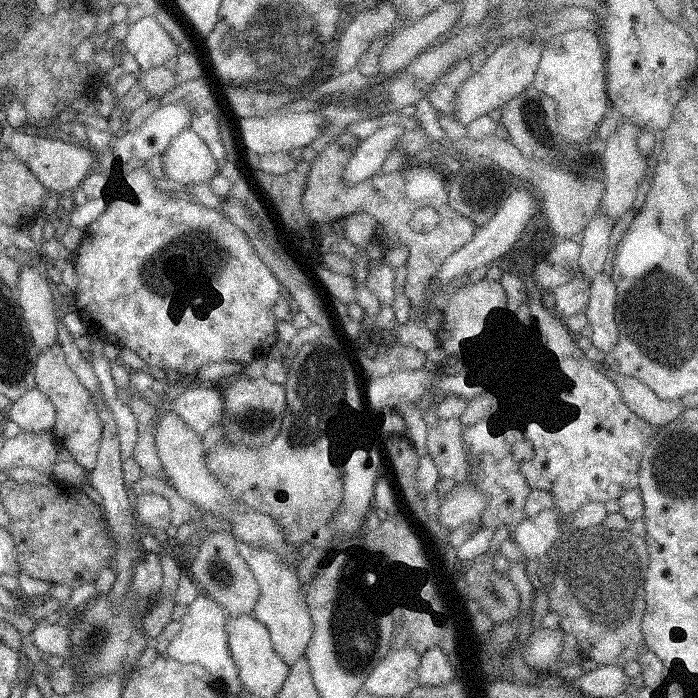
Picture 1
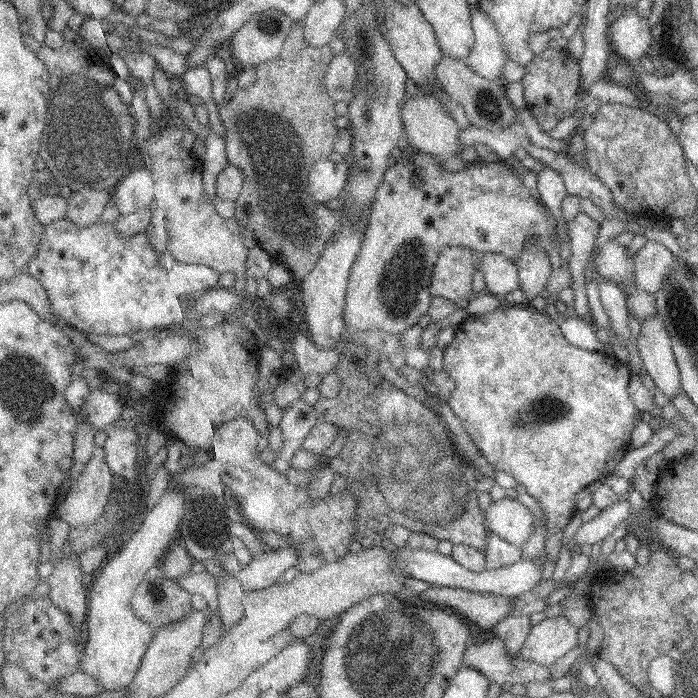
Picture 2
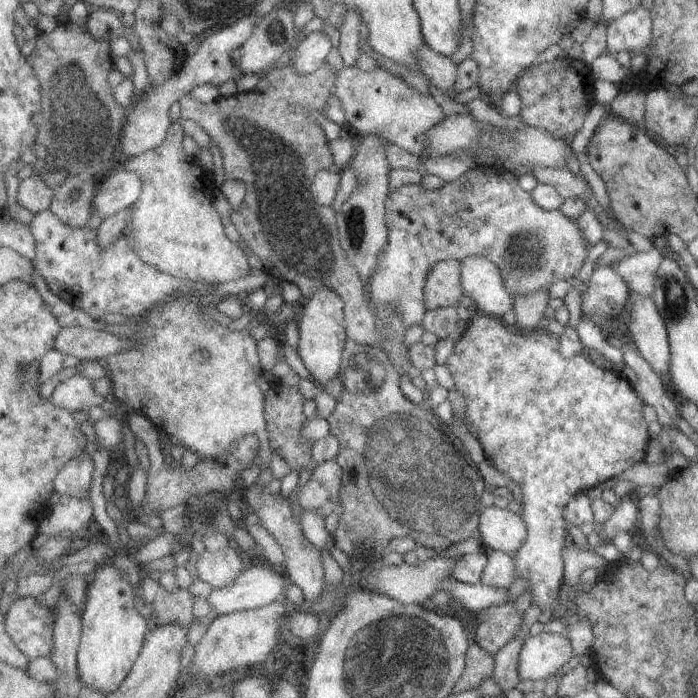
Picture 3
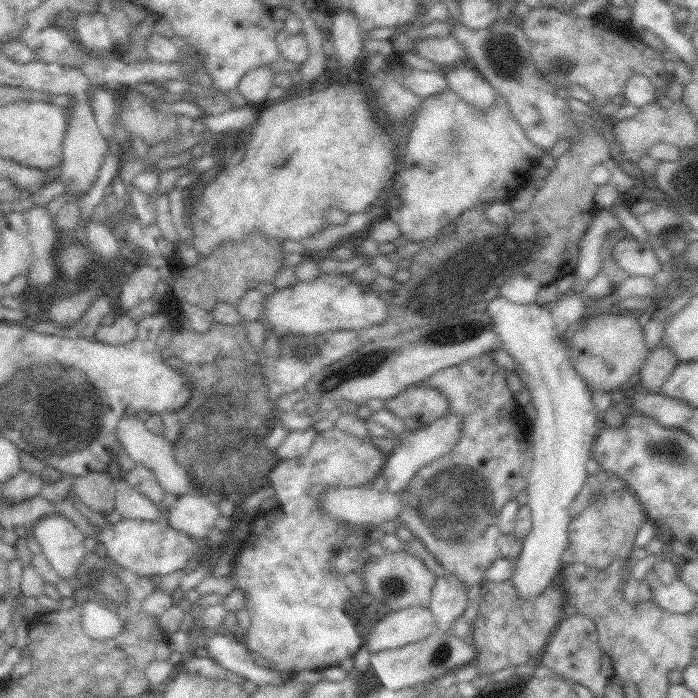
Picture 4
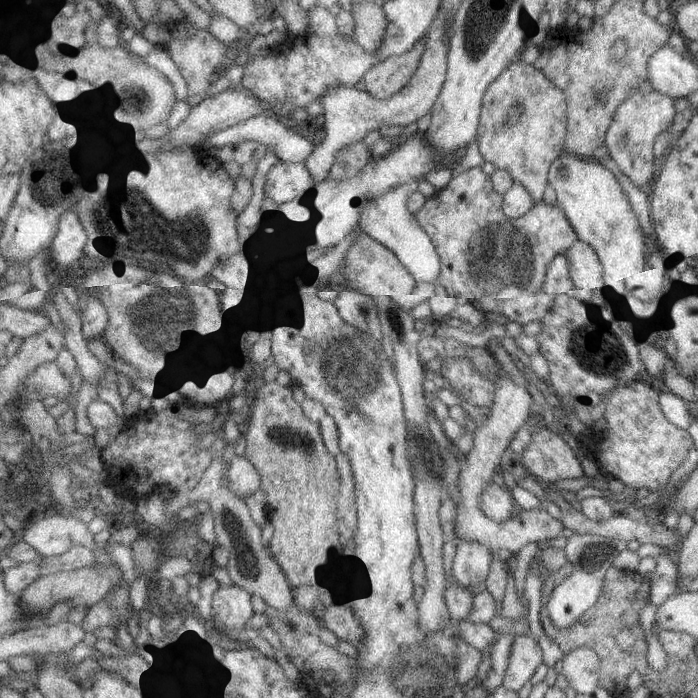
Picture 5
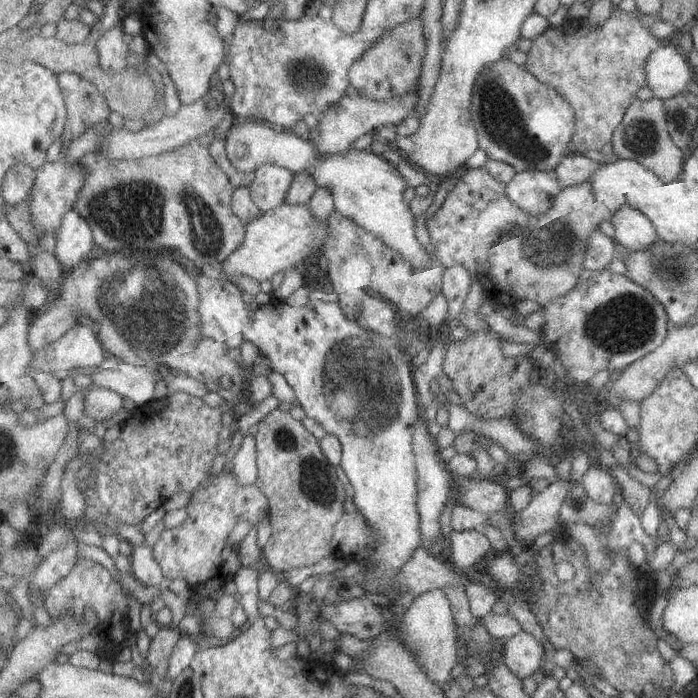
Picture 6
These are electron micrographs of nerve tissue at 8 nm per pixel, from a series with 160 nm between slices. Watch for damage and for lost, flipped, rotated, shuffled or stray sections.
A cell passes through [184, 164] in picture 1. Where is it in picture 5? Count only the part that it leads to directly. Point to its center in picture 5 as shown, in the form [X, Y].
[498, 503]

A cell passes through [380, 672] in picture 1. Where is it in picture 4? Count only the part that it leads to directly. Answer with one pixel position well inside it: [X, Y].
[636, 259]

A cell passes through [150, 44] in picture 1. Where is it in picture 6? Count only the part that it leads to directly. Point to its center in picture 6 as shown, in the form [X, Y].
[524, 654]

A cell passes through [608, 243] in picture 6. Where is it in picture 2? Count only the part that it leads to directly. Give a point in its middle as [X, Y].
[655, 263]

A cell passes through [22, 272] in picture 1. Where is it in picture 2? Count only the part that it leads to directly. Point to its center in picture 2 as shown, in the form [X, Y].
[658, 356]

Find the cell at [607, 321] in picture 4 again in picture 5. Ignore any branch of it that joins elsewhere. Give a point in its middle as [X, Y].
[389, 78]

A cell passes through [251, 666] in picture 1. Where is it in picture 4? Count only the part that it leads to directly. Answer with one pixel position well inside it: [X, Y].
[697, 385]

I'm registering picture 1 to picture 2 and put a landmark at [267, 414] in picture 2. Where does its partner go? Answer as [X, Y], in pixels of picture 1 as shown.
[414, 278]

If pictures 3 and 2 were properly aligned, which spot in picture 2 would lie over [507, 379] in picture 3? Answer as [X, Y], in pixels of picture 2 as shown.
[504, 368]

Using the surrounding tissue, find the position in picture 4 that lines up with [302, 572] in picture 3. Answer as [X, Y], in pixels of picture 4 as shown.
[134, 322]

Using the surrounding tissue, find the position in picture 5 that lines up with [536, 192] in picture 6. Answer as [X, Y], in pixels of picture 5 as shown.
[522, 199]

